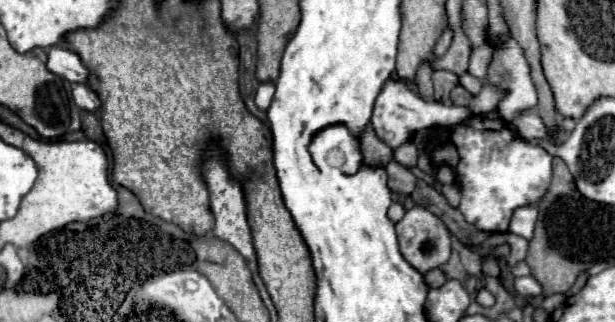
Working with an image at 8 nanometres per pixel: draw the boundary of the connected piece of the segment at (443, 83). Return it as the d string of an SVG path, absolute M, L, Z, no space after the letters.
M435 68L433 70L433 84L435 84L435 100L441 104L449 104L449 92L453 86L459 84L459 78L449 70Z

